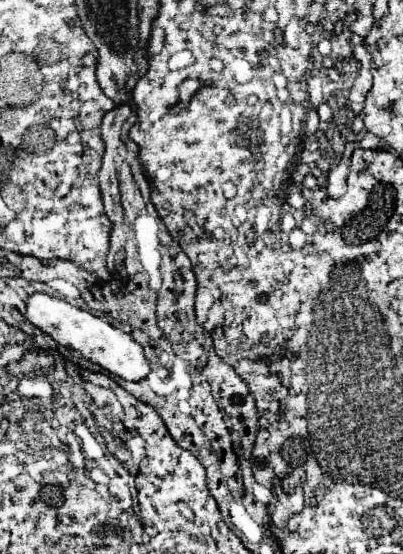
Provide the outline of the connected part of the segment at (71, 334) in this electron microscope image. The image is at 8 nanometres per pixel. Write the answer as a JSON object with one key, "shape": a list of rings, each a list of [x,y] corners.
{"shape":[[[35,292],[27,300],[25,318],[33,326],[37,326],[41,332],[49,334],[57,344],[81,352],[83,358],[103,366],[107,372],[111,372],[123,380],[137,382],[149,374],[149,364],[143,356],[143,348],[129,334],[125,334],[119,328],[113,328],[107,320],[91,314],[89,310],[77,308],[77,306],[73,306],[61,298],[55,298],[55,296]]]}

